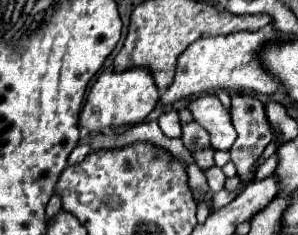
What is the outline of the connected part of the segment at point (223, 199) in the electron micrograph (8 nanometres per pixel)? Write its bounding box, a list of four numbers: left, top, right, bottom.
[210,189,238,211]

